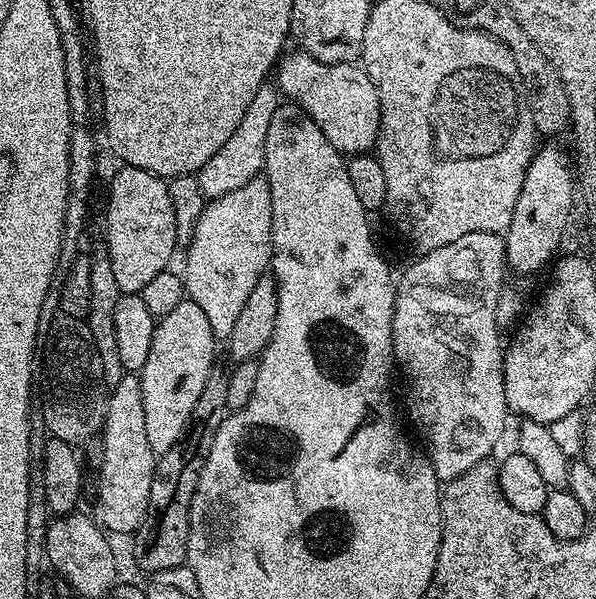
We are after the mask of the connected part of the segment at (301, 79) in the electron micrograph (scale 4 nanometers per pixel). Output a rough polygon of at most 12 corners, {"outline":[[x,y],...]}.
{"outline":[[303,49],[279,60],[279,94],[341,155],[371,152],[380,98],[356,63]]}

